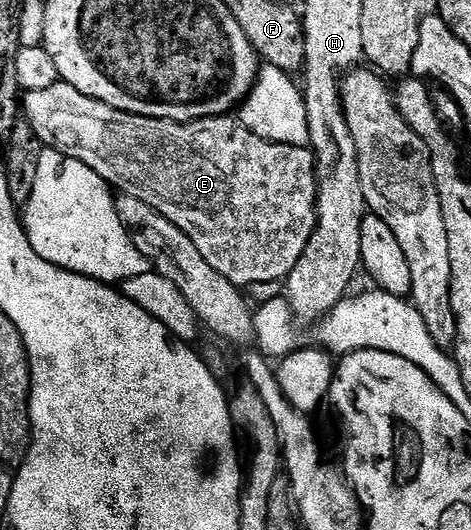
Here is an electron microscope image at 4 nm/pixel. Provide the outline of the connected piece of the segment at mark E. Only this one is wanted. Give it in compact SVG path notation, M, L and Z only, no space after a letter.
M63 81L50 85L50 89L27 92L22 99L22 115L33 127L34 133L41 139L45 148L62 153L66 157L74 157L78 161L90 165L90 169L94 169L94 173L98 173L98 177L105 179L109 187L130 197L138 197L138 201L150 205L150 209L154 209L159 215L166 217L166 221L178 225L178 229L182 229L182 233L186 233L186 237L190 237L190 241L194 241L198 253L202 253L202 257L206 257L206 265L211 265L215 271L222 273L222 277L226 277L226 281L230 281L235 287L247 289L247 287L254 286L255 283L276 283L279 279L280 283L287 280L315 231L317 216L316 159L308 145L271 143L250 133L250 129L246 129L235 118L228 115L211 115L209 119L199 119L189 123L175 123L165 119L131 115L114 109L102 101L94 101L90 97L86 97L86 93L78 93L78 89L74 89L74 85Z

